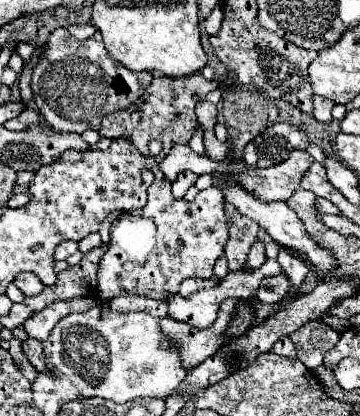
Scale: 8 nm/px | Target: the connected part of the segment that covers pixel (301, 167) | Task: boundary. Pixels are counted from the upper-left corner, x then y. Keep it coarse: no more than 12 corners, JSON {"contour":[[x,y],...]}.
{"contour":[[296,149],[266,169],[232,175],[266,203],[288,201],[314,159]]}

